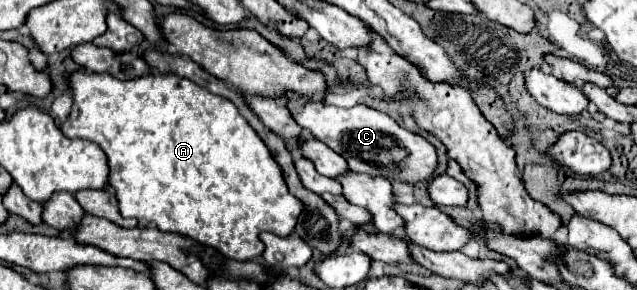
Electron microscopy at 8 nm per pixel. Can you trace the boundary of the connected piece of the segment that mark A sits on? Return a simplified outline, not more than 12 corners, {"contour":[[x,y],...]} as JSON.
{"contour":[[71,76],[123,218],[255,260],[305,210],[235,104]]}

